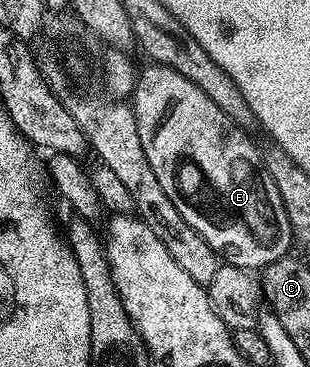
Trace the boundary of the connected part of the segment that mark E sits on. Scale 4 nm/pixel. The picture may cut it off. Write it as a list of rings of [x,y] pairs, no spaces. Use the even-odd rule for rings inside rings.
[[[149,62],[147,66],[139,68],[130,104],[136,118],[136,137],[142,141],[146,161],[150,161],[154,177],[158,177],[158,185],[162,185],[162,193],[170,197],[174,209],[178,209],[186,225],[194,228],[225,264],[245,269],[263,269],[285,258],[294,242],[292,226],[286,217],[282,197],[278,197],[278,185],[274,185],[274,177],[270,177],[264,167],[261,148],[256,148],[247,135],[249,132],[222,113],[222,109],[218,109],[218,105],[214,105],[214,101],[210,101],[210,97],[206,97],[198,85],[194,85],[194,81],[186,81],[182,73],[161,63]],[[164,159],[176,160],[164,167]],[[180,159],[189,159],[204,174],[208,183],[200,183],[197,187],[192,183],[184,183],[184,163]]]

